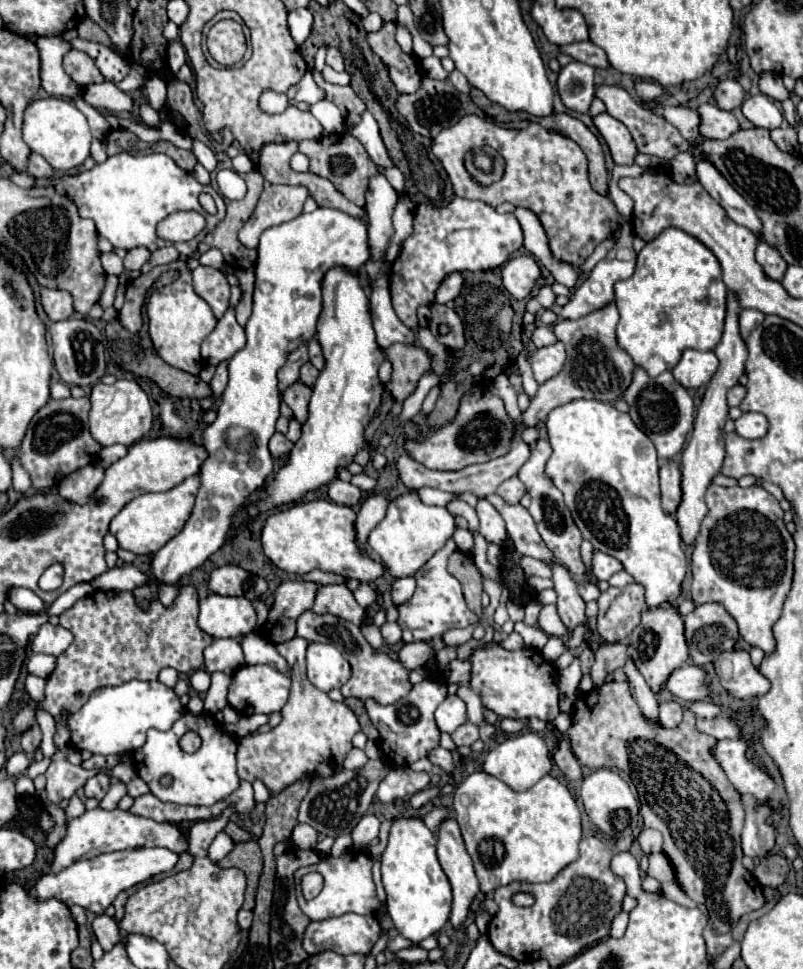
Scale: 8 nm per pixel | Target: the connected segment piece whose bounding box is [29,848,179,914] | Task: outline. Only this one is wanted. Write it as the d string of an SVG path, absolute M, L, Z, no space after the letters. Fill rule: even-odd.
M133 848L133 850L101 854L91 860L79 860L57 874L41 876L37 880L37 884L29 890L29 896L35 900L57 898L57 900L65 902L67 906L79 904L85 910L103 914L105 908L115 900L115 896L121 890L127 890L127 888L141 884L141 882L147 882L155 874L169 872L177 864L177 860L179 860L179 856L169 852L167 848Z

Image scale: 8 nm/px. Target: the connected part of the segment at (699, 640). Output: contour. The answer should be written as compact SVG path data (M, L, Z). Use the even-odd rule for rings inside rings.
M701 604L685 616L685 636L693 664L713 662L737 642L737 624L721 604Z

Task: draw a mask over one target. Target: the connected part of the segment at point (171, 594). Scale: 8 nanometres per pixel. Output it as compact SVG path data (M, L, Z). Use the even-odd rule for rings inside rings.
M161 584L159 586L159 600L161 600L161 604L171 606L175 596L177 596L177 588L173 584Z

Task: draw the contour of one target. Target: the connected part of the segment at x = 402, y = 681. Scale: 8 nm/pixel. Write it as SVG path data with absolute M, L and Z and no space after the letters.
M307 610L297 618L297 636L305 638L309 642L333 644L343 652L343 656L349 660L349 664L353 668L349 682L341 686L341 694L345 698L347 696L355 696L359 700L375 698L379 704L393 704L411 690L411 684L407 680L409 670L405 670L397 660L391 660L385 652L373 650L369 646L369 642L363 638L359 626L355 626L351 622L345 622L331 614L315 614L315 612Z

